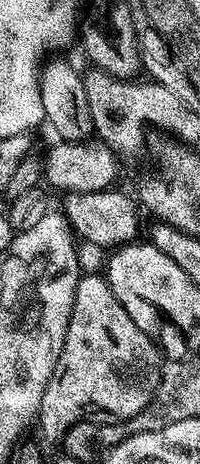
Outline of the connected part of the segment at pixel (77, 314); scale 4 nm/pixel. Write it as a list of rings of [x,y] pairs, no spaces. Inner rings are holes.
[[[83,274],[76,285],[72,317],[68,321],[68,333],[64,337],[60,361],[56,361],[48,389],[44,389],[44,401],[40,401],[37,430],[42,430],[48,442],[58,445],[64,433],[68,433],[68,429],[78,422],[115,424],[140,414],[157,393],[158,383],[162,380],[164,359],[158,356],[158,347],[154,342],[151,336],[142,332],[136,321],[132,321],[132,317],[128,317],[128,309],[116,301],[116,293],[112,293],[101,274]]]

